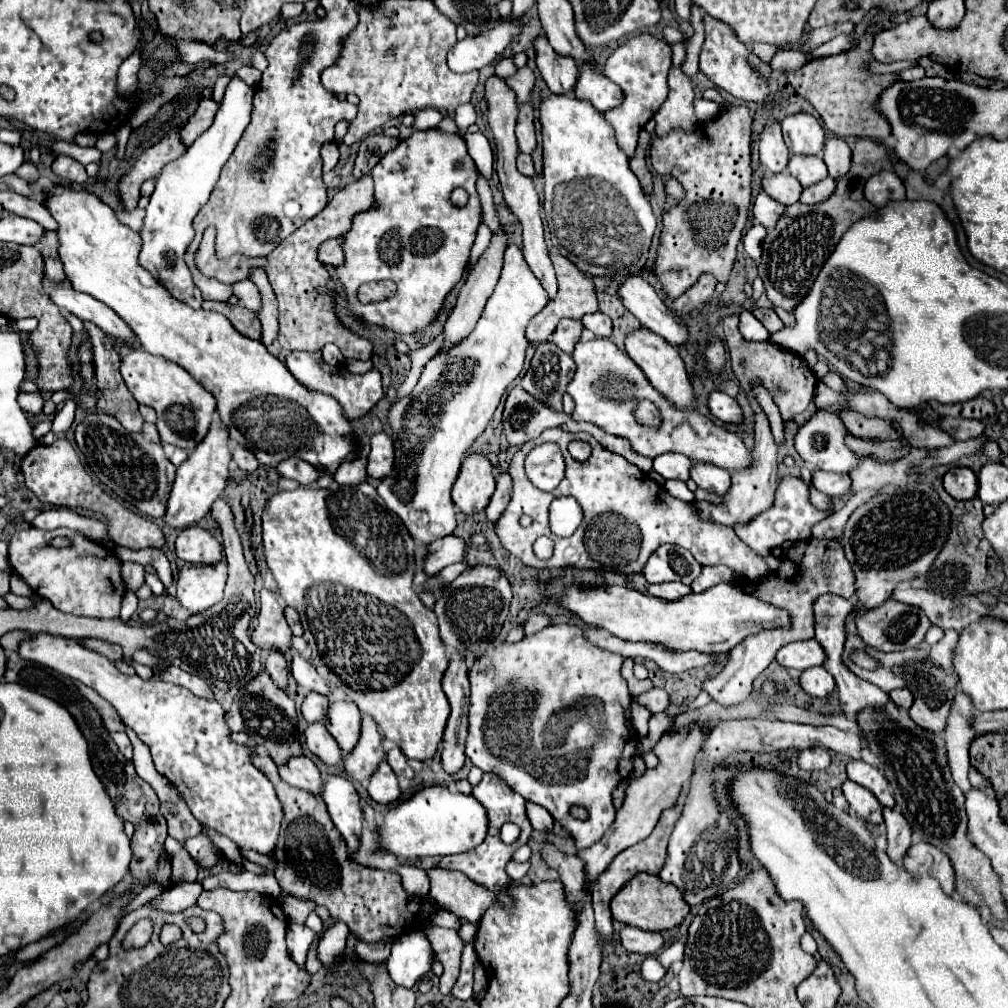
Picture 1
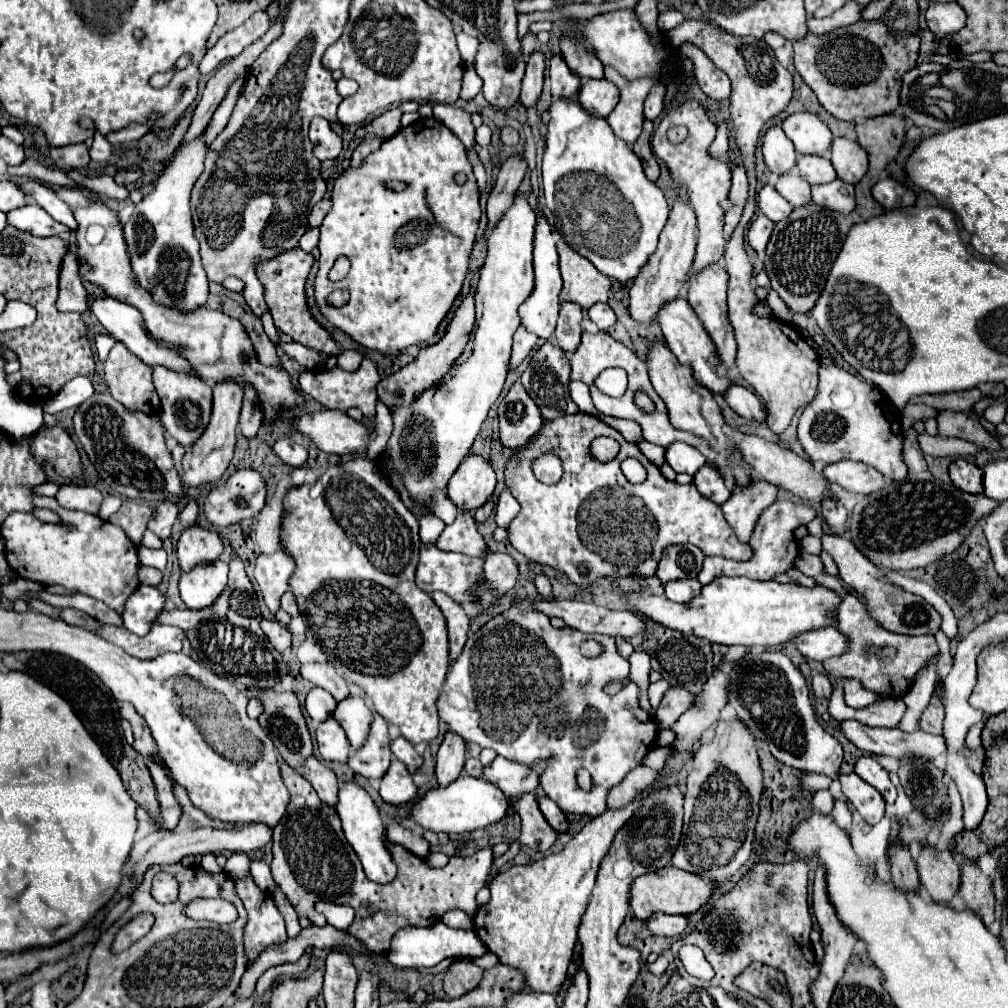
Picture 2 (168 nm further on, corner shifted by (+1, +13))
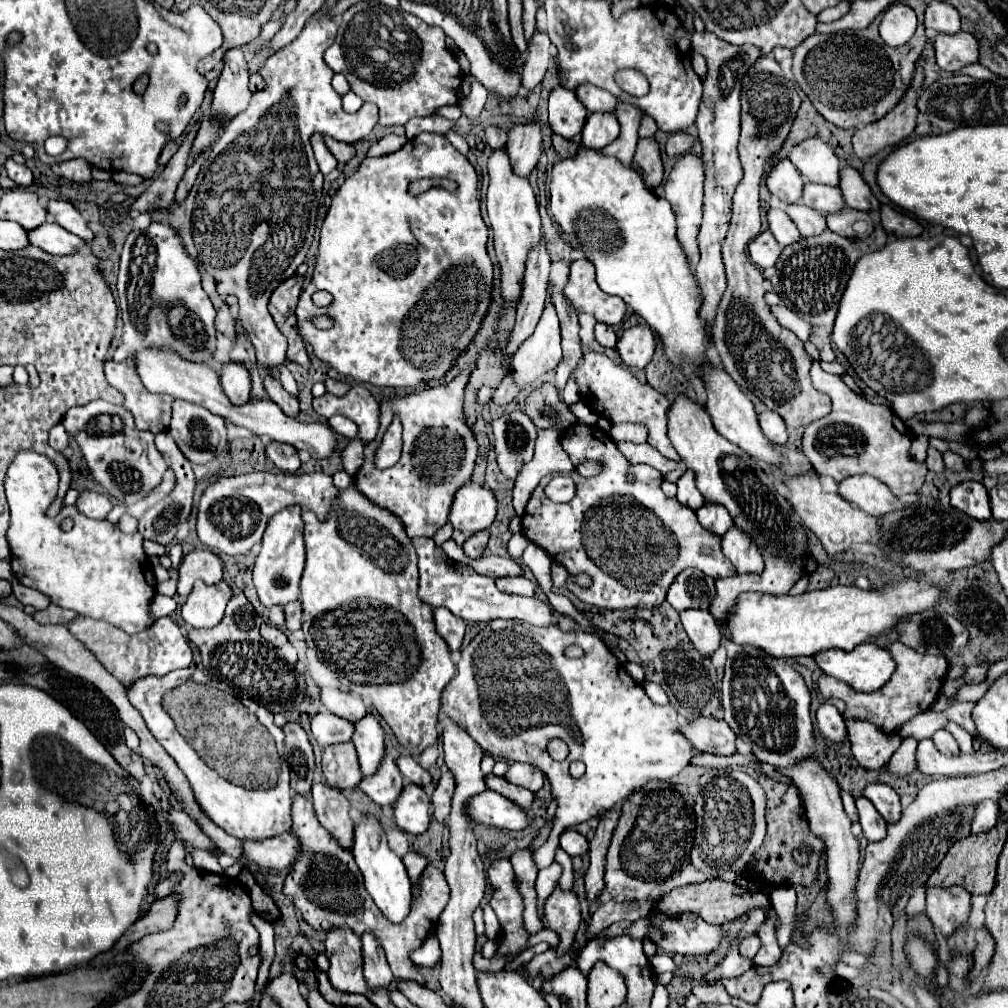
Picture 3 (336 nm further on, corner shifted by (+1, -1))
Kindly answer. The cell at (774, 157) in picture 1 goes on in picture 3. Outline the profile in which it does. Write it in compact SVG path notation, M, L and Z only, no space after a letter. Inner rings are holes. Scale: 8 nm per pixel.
M780 159L774 163L766 177L766 185L770 193L774 193L784 203L796 203L802 195L802 175L788 159Z

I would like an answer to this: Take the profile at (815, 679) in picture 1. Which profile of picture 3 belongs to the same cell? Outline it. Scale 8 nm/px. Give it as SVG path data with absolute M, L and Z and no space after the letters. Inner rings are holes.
M822 703L816 711L816 723L820 733L826 737L830 743L842 743L846 739L846 727L844 719L838 713L838 709L830 703Z

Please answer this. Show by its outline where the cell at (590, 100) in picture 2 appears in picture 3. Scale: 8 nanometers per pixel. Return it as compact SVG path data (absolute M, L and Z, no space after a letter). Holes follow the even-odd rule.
M590 113L582 129L582 145L590 149L602 149L620 133L620 125L614 113Z

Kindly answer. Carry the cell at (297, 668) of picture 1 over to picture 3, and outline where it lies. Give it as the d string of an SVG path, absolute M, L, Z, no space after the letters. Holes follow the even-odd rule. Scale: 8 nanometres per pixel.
M332 687L320 689L320 701L324 703L324 707L328 711L332 711L334 715L338 715L342 719L348 719L352 723L366 715L366 707L364 707L360 697L354 697L350 693L342 693L342 691L332 689Z

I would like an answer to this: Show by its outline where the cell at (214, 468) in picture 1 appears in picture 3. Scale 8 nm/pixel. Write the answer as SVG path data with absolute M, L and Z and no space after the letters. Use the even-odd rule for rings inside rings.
M236 363L224 365L220 371L220 385L232 405L244 405L250 399L250 373Z

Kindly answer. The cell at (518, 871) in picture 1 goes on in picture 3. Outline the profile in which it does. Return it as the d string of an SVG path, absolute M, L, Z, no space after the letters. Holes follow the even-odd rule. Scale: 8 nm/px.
M294 795L292 799L292 833L300 843L300 851L296 863L290 867L284 879L282 893L302 913L302 919L314 931L324 933L328 933L332 927L350 927L356 937L362 937L364 933L374 933L394 973L394 981L388 987L389 992L398 990L397 984L401 981L424 983L420 971L416 971L416 967L408 963L408 951L420 947L420 943L424 943L426 937L432 935L438 927L438 917L450 897L444 873L436 867L426 867L418 879L420 893L412 899L408 917L402 923L392 923L382 915L376 903L372 903L372 897L364 887L360 869L356 867L352 853L344 849L336 839L332 839L332 835L324 831L324 827L320 827L310 795Z

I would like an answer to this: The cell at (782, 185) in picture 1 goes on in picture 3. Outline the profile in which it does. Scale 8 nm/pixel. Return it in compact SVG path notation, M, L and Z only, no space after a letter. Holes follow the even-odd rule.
M792 203L786 207L786 213L796 223L802 235L818 235L820 231L826 229L824 215L818 211L812 211L812 207L806 207L802 203Z

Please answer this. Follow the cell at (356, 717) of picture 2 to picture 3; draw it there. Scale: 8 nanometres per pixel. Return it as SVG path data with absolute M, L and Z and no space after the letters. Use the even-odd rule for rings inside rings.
M366 715L354 723L352 743L358 751L358 763L362 775L372 775L384 755L384 731L374 715Z

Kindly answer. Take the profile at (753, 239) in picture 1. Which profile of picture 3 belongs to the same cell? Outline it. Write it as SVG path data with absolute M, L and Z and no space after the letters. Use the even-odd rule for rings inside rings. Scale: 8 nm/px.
M762 231L754 241L750 241L748 245L748 253L754 265L758 265L760 269L768 269L774 267L776 259L780 257L782 247L776 243L776 239L772 237L770 231Z

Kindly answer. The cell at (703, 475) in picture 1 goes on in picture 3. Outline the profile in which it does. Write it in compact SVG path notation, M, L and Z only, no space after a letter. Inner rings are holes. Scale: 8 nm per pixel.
M706 501L704 507L700 507L700 509L696 511L696 515L698 515L698 521L700 521L706 529L714 531L716 535L724 535L724 531L728 531L728 529L734 525L732 517L728 515L728 511L726 511L720 503Z

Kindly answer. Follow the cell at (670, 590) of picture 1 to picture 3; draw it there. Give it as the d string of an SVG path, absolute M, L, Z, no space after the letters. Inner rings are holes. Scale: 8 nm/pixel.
M686 609L686 611L680 611L680 621L682 621L688 637L692 639L694 647L702 655L710 655L712 651L718 649L722 633L720 633L718 621L710 615L710 611Z

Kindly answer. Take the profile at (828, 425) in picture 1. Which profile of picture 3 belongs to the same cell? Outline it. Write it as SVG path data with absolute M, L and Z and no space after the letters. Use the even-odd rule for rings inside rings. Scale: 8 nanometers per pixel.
M816 355L810 375L814 387L832 399L832 411L804 429L802 453L812 463L814 471L818 475L830 475L834 481L842 481L856 473L866 473L886 483L896 497L918 493L928 469L924 461L916 461L908 455L912 431L904 425L904 421L896 417L886 405L872 403L852 391L838 375L822 371Z

